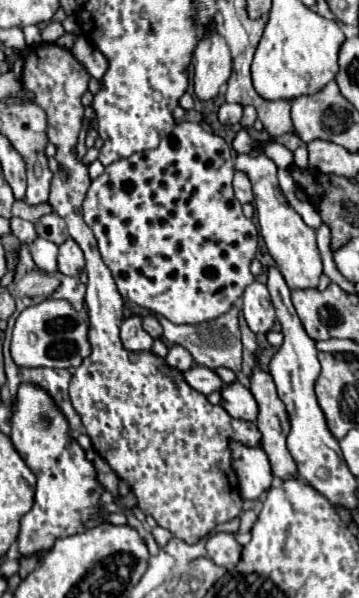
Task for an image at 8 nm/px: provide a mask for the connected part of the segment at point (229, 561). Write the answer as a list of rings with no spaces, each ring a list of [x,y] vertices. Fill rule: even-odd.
[[[213,533],[205,543],[207,555],[223,567],[233,567],[239,561],[241,545],[235,541],[235,535],[231,533]]]

